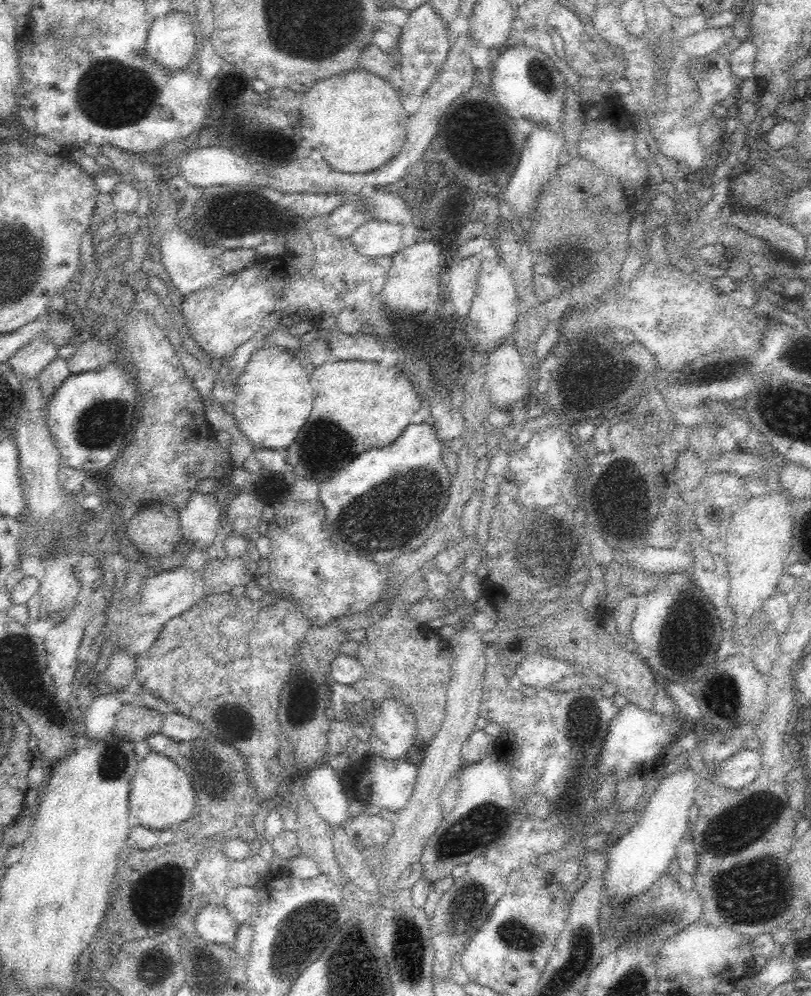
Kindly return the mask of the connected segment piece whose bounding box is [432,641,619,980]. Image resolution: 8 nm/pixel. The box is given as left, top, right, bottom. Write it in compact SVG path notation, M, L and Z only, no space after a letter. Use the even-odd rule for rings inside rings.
M497 641L486 642L485 650L487 665L483 680L483 693L481 706L478 712L479 717L484 717L487 721L496 722L502 726L506 732L508 742L510 742L510 763L512 764L512 791L514 791L514 806L518 816L511 822L511 831L500 848L486 850L486 853L476 856L466 864L466 874L456 879L456 884L448 889L444 896L438 900L436 914L434 914L434 924L432 924L432 936L434 936L434 948L436 956L433 962L433 980L448 978L451 976L452 960L462 952L466 946L468 938L472 936L488 920L494 904L502 898L506 892L508 877L517 869L528 864L540 864L544 859L550 859L550 852L558 852L564 842L568 842L574 834L580 834L580 830L588 828L588 822L594 820L596 812L596 786L598 786L598 756L604 748L604 742L609 732L610 724L616 717L618 706L602 696L600 690L592 690L588 686L580 690L570 690L570 692L556 692L550 689L540 689L535 692L533 698L524 698L520 692L510 690L508 676L503 670L504 665L499 656L500 645ZM530 795L542 795L548 799L548 810L550 814L540 818L532 816L526 812L525 802Z

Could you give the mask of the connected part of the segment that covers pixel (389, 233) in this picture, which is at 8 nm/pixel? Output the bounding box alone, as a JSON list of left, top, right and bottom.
[351,220,403,258]

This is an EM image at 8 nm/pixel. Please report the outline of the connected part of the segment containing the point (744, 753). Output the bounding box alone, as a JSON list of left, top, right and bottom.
[714,746,761,790]

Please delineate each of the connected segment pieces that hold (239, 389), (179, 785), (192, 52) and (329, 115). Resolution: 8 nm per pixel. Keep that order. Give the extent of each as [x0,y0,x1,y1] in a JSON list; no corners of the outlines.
[[233,344,312,448],[129,752,196,831],[146,10,198,70],[295,44,408,174]]

